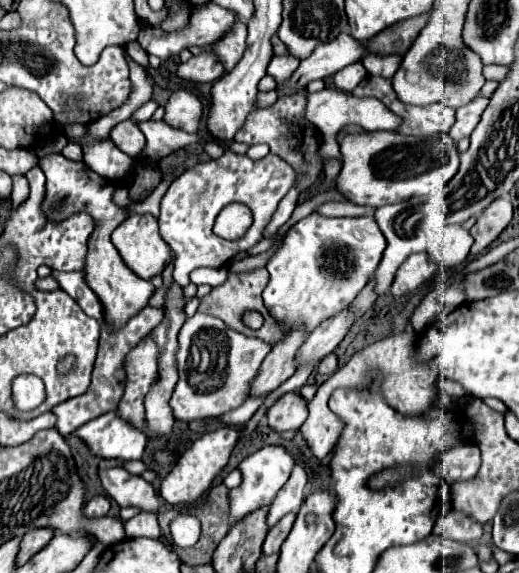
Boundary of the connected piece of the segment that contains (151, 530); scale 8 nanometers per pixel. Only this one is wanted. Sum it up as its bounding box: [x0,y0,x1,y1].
[124,513,160,539]

